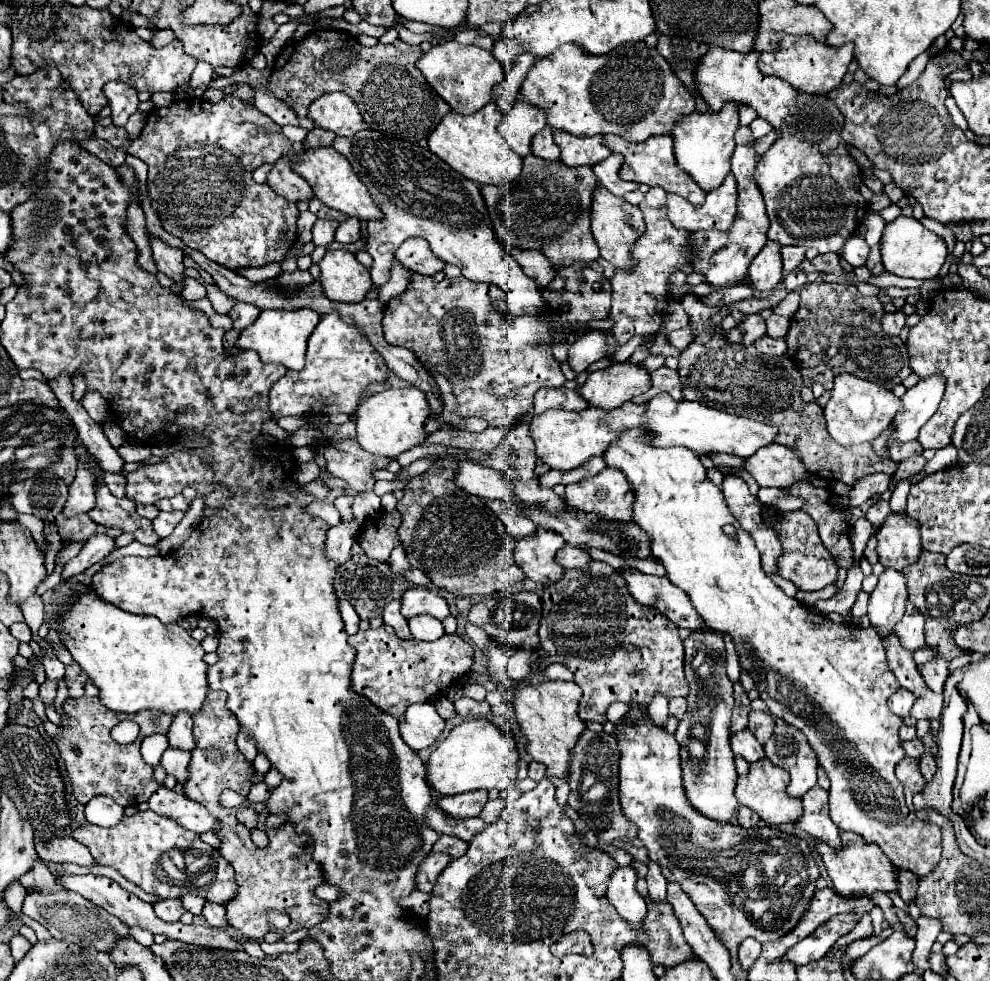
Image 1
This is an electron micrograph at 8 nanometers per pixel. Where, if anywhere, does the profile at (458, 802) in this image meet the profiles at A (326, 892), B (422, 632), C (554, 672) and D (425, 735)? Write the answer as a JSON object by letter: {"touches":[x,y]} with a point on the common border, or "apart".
{"A":"apart","B":"apart","C":"apart","D":"apart"}

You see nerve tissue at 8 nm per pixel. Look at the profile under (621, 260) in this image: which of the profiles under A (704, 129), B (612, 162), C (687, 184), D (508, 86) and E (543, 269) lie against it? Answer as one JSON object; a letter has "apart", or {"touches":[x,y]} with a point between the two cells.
{"A":"apart","B":{"touches":[610,191]},"C":"apart","D":"apart","E":"apart"}

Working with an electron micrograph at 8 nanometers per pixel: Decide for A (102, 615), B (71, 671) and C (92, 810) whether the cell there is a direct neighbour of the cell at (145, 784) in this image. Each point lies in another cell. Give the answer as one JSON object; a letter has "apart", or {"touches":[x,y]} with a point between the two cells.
{"A":{"touches":[120,711]},"B":{"touches":[77,697]},"C":{"touches":[106,795]}}

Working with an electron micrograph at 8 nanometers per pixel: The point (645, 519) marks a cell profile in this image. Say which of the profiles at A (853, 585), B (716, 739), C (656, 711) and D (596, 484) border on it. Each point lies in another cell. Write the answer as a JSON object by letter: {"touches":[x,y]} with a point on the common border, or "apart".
{"A":{"touches":[818,612]},"B":{"touches":[714,631]},"C":"apart","D":{"touches":[630,485]}}

